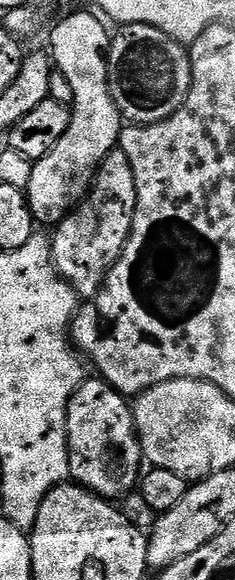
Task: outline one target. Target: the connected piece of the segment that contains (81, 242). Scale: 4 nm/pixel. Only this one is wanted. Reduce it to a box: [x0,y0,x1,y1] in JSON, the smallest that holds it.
[54,148,136,298]

